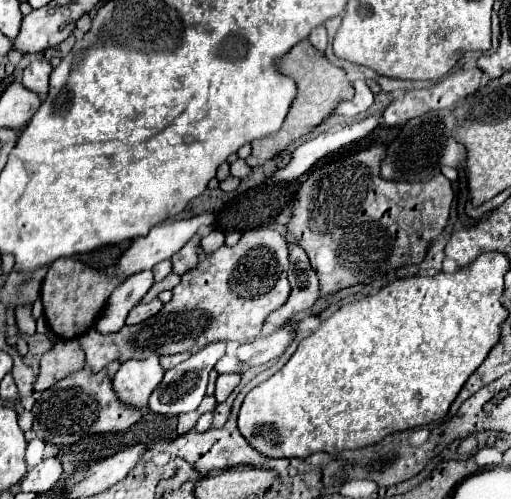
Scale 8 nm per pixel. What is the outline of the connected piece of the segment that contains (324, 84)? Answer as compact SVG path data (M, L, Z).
M307 39L297 43L283 57L279 57L275 67L279 69L279 73L293 77L293 81L297 83L297 97L285 117L285 123L281 125L281 129L277 133L251 141L253 149L251 149L251 155L245 159L249 167L259 167L265 161L273 159L275 155L279 155L281 151L285 151L293 141L311 133L311 129L315 129L323 119L327 119L333 113L333 109L337 107L337 101L353 97L353 85L347 81L345 71L341 67L331 65L321 51L313 49L313 45L309 45Z

